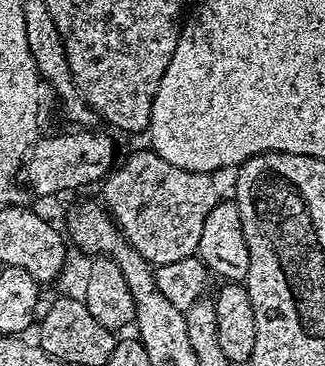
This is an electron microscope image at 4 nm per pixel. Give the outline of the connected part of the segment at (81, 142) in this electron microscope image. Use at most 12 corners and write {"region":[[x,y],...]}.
{"region":[[102,130],[35,141],[21,180],[39,196],[98,185],[115,167]]}

